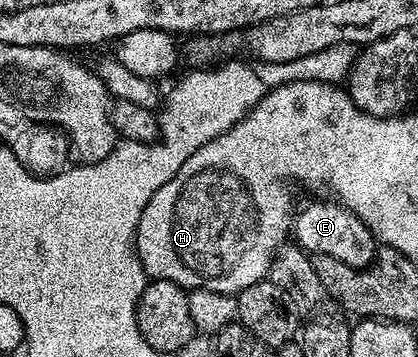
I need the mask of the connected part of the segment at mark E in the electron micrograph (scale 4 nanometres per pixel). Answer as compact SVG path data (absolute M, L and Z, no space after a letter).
M307 203L293 215L293 239L298 246L311 255L337 257L345 265L366 270L378 258L379 243L375 235L342 203Z

